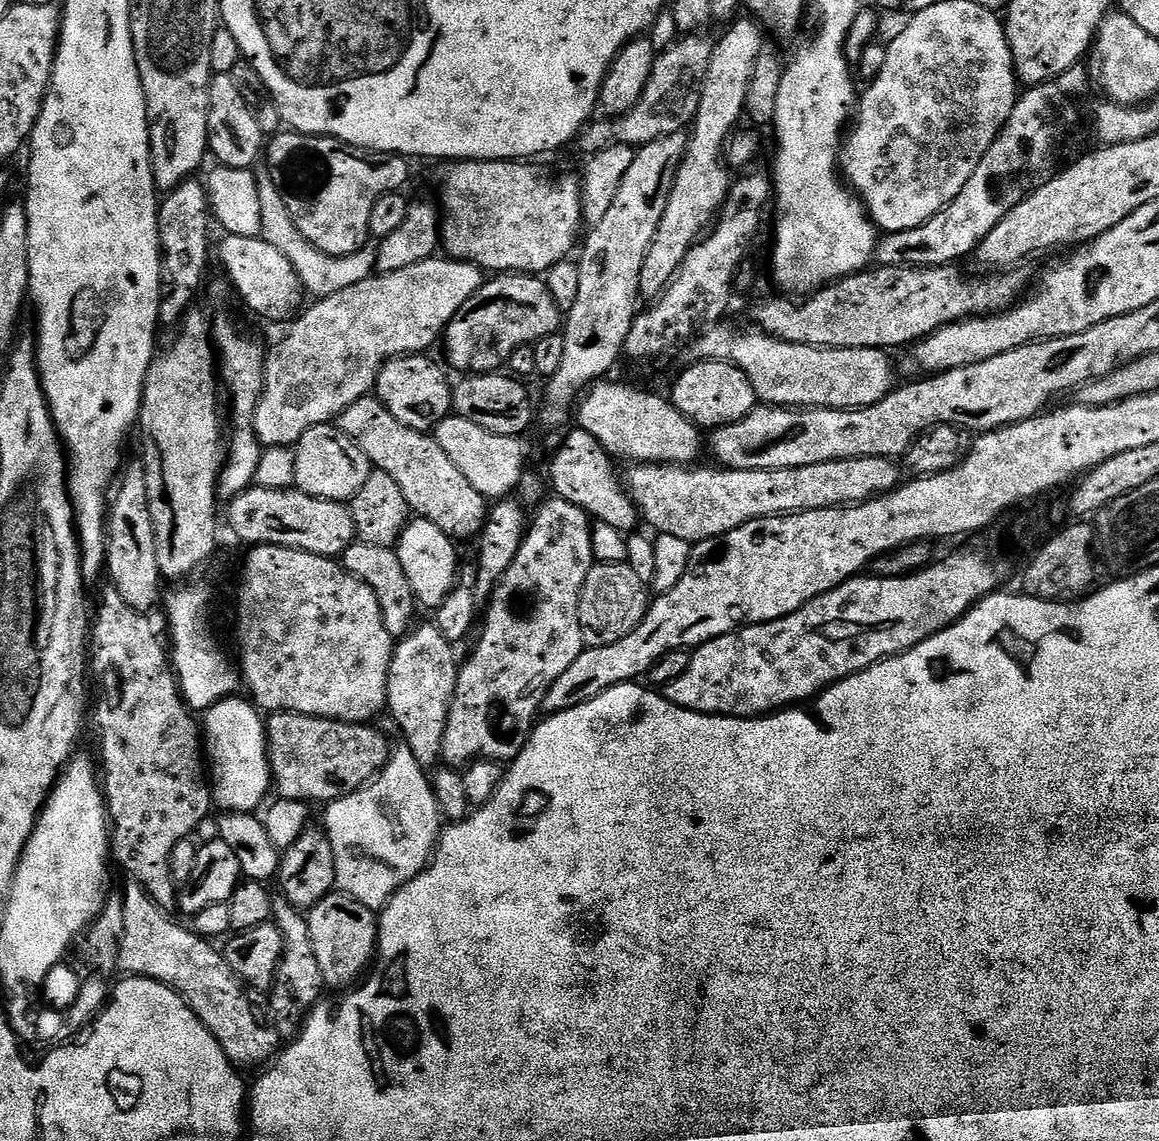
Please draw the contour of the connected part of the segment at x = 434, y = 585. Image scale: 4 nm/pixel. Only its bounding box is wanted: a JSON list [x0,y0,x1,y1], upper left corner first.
[395,518,458,610]

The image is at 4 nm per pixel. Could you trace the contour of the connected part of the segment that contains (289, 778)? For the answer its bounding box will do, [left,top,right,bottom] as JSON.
[266,712,390,800]

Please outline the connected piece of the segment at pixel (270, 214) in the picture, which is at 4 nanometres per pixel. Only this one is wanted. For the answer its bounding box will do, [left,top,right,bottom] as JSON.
[256,167,376,299]

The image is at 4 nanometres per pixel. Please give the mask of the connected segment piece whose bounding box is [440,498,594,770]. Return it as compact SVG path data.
M559 498L545 499L544 503L535 509L534 515L536 517L533 520L531 517L530 527L527 529L524 541L514 558L514 562L510 562L510 566L502 574L502 578L496 584L496 589L493 590L490 599L487 601L487 604L489 603L488 613L485 616L483 613L482 623L479 625L478 635L475 637L475 640L477 639L476 645L473 646L472 653L468 656L468 661L465 664L463 661L459 665L456 674L456 689L450 706L450 714L446 718L446 734L442 738L440 754L445 765L457 770L481 760L491 760L493 762L511 762L515 760L518 753L523 750L524 743L532 735L532 729L538 720L536 711L538 713L541 711L546 690L550 690L550 686L554 686L554 682L558 678L562 678L562 674L569 668L570 662L574 662L574 658L578 658L586 647L582 638L582 626L578 618L578 602L580 601L580 587L586 582L586 574L591 570L594 563L590 517L588 513L578 506Z

